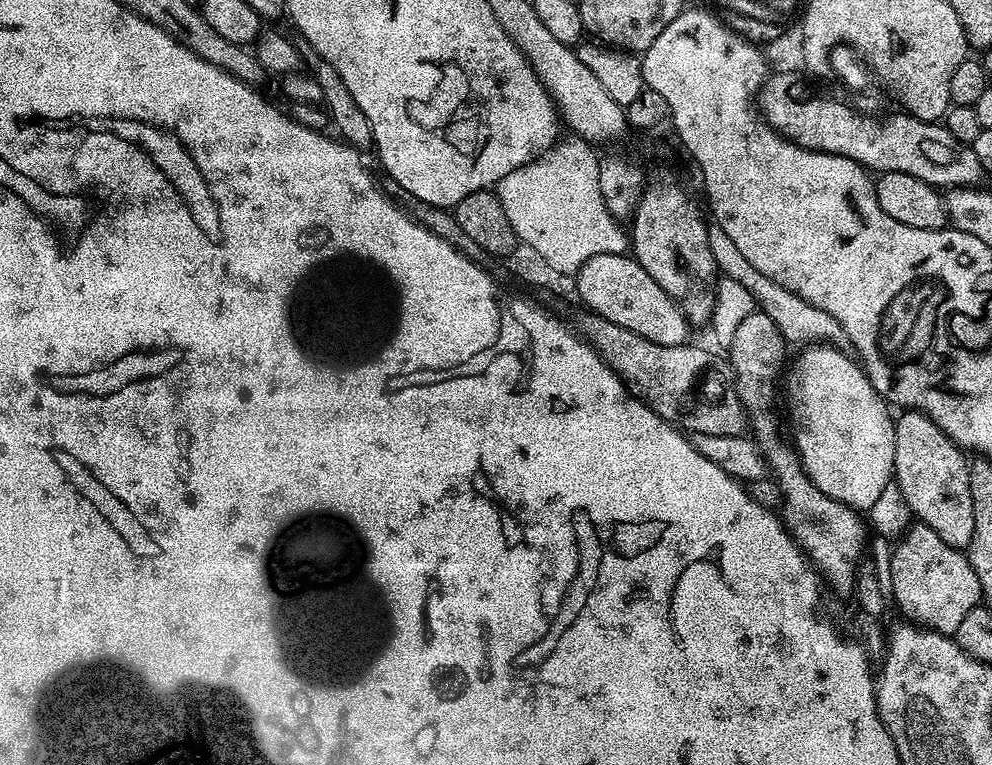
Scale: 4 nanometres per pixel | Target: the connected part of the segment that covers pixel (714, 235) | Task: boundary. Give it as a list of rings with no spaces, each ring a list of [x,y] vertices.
[[[712,222],[708,224],[707,237],[710,241],[710,252],[714,254],[715,264],[719,273],[727,279],[739,282],[751,292],[753,300],[755,300],[761,308],[761,311],[778,326],[778,330],[783,334],[785,341],[816,342],[819,340],[834,340],[842,334],[841,324],[834,318],[832,314],[827,314],[824,310],[819,310],[812,303],[806,302],[796,292],[786,290],[780,283],[774,282],[773,279],[766,278],[766,274],[762,274],[760,270],[755,269],[753,265],[742,255],[742,250],[738,246],[734,246],[730,236],[722,226],[718,226]]]

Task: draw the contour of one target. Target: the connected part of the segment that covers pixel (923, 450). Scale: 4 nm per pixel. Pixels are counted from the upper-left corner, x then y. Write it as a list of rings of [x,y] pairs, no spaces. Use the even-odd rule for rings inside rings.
[[[904,410],[899,415],[894,420],[894,481],[901,486],[908,511],[950,546],[967,549],[970,538],[974,538],[974,502],[970,499],[969,461],[964,460],[965,453],[924,412]]]

